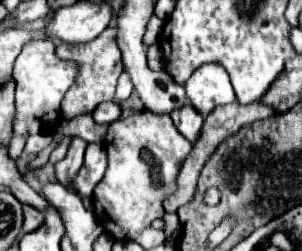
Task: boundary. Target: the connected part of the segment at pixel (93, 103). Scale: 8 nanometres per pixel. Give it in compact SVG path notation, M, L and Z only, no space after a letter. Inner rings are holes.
M107 27L99 37L95 37L89 43L81 43L81 45L57 45L57 57L61 59L69 59L69 61L77 61L79 63L79 75L73 83L73 87L65 93L63 105L61 105L61 113L63 119L73 119L77 115L85 115L85 113L93 113L93 109L103 103L103 101L113 101L115 95L115 87L117 87L117 79L123 73L121 67L121 51L115 43L115 27Z

